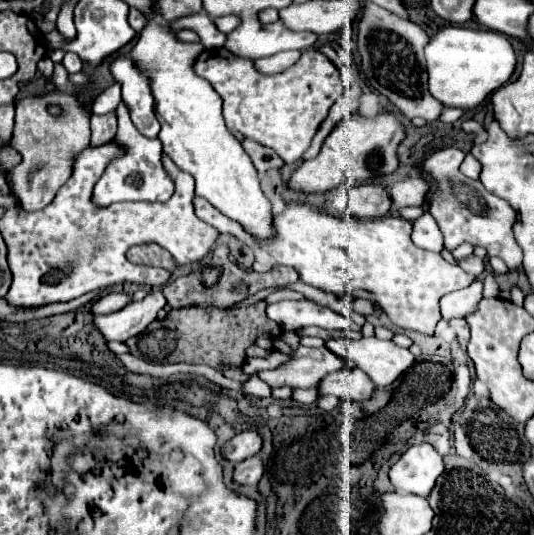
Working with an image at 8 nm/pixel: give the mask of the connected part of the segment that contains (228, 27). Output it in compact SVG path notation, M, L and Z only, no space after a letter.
M219 17L219 19L215 19L215 25L217 25L217 29L221 31L221 33L231 33L235 27L237 27L237 23L239 23L239 19L237 17Z

